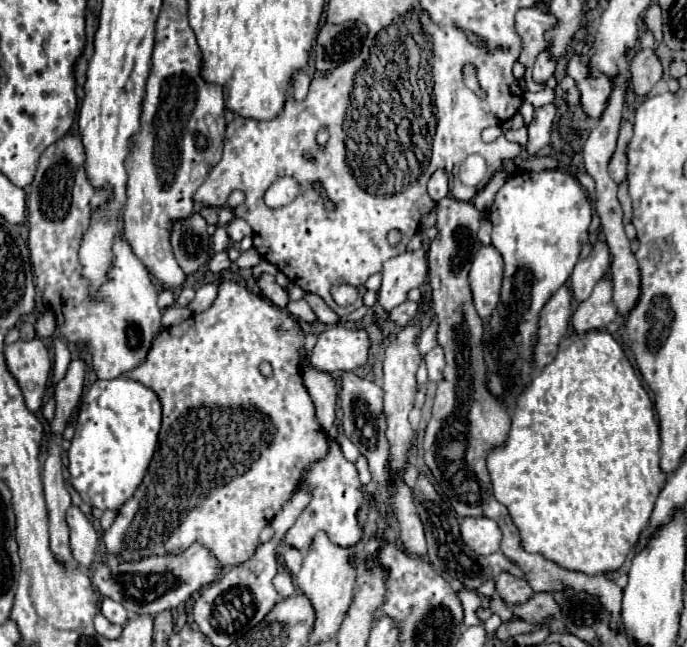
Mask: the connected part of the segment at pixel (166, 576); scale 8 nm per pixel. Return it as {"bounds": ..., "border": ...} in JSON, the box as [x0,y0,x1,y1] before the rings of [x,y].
{"bounds":[93,543,221,617],"border":[[[193,543],[181,555],[167,555],[167,557],[149,557],[137,563],[125,561],[107,561],[93,567],[93,585],[95,589],[113,601],[119,601],[127,607],[129,613],[135,615],[149,615],[155,617],[165,609],[175,609],[177,605],[185,603],[195,591],[211,585],[219,573],[221,563],[215,555],[201,543]]]}

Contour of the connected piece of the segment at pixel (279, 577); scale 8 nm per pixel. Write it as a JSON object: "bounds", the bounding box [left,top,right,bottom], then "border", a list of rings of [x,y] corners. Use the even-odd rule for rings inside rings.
{"bounds":[273,573,295,597],"border":[[[277,573],[273,577],[273,585],[277,589],[277,593],[281,597],[289,597],[289,595],[295,595],[295,587],[293,587],[293,579],[289,573]]]}

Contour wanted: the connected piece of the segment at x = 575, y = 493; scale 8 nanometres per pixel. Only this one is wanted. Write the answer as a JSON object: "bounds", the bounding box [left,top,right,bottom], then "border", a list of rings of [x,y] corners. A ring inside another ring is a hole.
{"bounds":[487,331,667,575],"border":[[[589,331],[589,333],[573,333],[561,339],[557,355],[553,363],[549,363],[531,383],[529,387],[519,395],[513,417],[511,417],[511,431],[503,445],[497,445],[489,451],[487,457],[487,471],[493,481],[493,491],[499,503],[503,503],[509,509],[509,515],[519,529],[521,535],[521,547],[529,553],[541,553],[545,559],[571,569],[581,571],[587,575],[605,573],[611,569],[621,569],[631,555],[631,545],[639,541],[639,533],[647,527],[647,521],[651,517],[651,509],[655,505],[655,499],[659,495],[659,489],[663,489],[667,475],[659,469],[659,425],[655,419],[653,403],[643,389],[639,377],[635,375],[635,369],[631,367],[629,359],[625,357],[619,343],[607,333],[607,331]]]}

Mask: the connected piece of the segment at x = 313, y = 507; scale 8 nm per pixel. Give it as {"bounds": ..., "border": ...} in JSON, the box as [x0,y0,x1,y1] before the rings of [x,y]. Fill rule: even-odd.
{"bounds":[283,439,367,549],"border":[[[329,439],[329,453],[317,459],[315,463],[311,463],[305,475],[311,475],[311,501],[299,515],[297,523],[287,531],[283,539],[285,545],[307,549],[307,545],[311,545],[311,537],[315,537],[317,531],[325,531],[331,537],[331,541],[343,547],[355,545],[359,539],[363,539],[367,531],[357,527],[357,517],[355,517],[359,505],[363,505],[363,493],[359,493],[361,481],[355,465],[343,457],[339,445],[335,445]]]}

